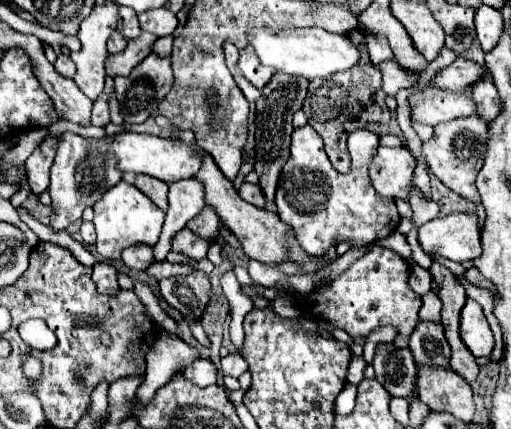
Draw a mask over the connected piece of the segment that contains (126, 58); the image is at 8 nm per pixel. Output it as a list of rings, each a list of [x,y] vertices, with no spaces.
[[[142,31],[142,35],[134,41],[130,41],[130,45],[122,51],[122,53],[116,53],[116,55],[108,55],[106,57],[106,73],[110,77],[116,77],[116,75],[122,75],[122,77],[128,77],[130,71],[144,59],[152,53],[152,45],[154,45],[156,37],[152,33],[146,33]]]

